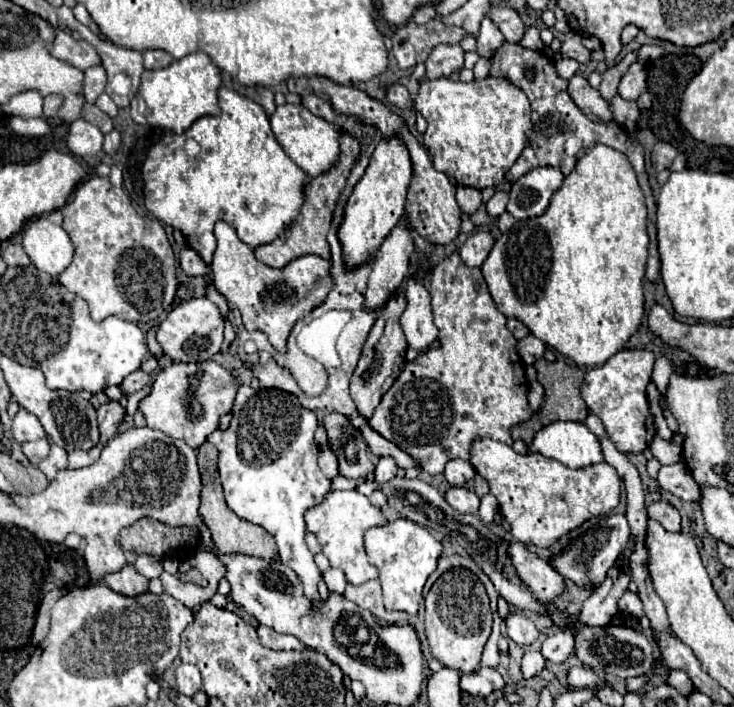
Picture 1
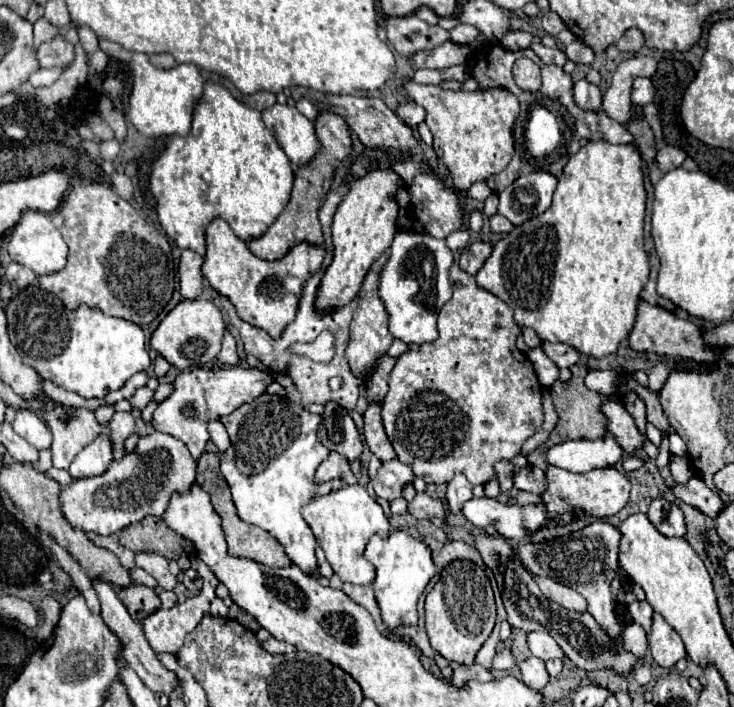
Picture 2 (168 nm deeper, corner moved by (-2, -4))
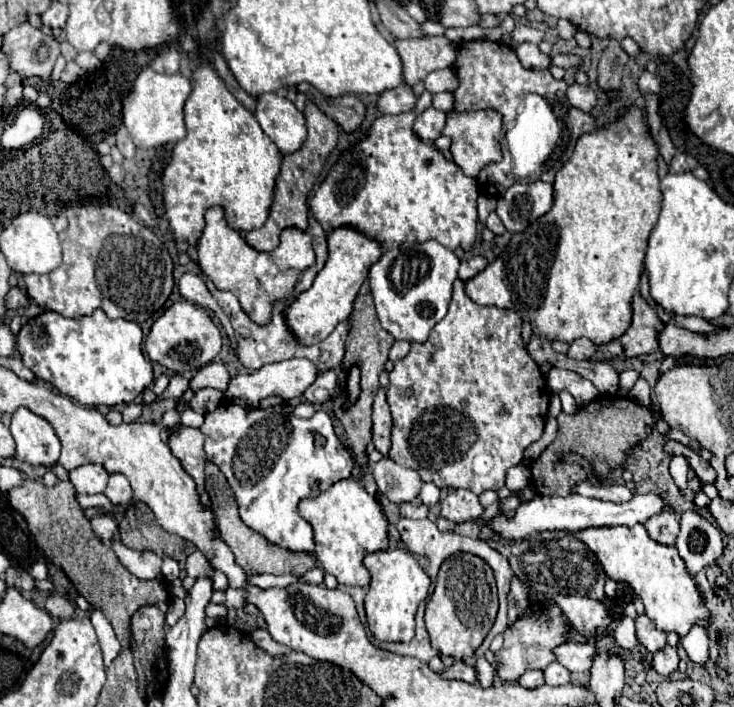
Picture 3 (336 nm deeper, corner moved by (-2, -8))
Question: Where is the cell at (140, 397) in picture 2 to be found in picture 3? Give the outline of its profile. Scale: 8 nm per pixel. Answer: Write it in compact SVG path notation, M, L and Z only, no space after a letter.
M173 376L171 382L169 382L169 386L167 386L167 390L165 390L161 396L157 396L157 400L167 400L167 398L175 400L175 398L179 398L187 388L189 388L189 380L187 380L187 378L183 378L183 376Z

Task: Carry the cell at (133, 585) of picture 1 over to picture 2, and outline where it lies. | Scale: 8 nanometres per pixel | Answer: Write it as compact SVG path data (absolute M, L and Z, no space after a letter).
M135 584L131 588L117 588L115 592L123 600L123 604L129 610L129 614L133 616L133 620L137 620L137 622L141 622L151 612L161 608L161 600L155 594L155 590L147 588L143 584Z

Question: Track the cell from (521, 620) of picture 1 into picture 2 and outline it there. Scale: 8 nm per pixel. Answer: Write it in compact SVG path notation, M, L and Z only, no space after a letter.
M529 632L527 644L529 644L529 650L537 658L541 658L543 662L547 662L551 658L565 658L565 652L561 650L561 646L551 636L547 636L545 632Z

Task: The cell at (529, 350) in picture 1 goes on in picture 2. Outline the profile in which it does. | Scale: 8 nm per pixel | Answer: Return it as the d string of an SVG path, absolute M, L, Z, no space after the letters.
M543 342L541 344L545 354L559 366L559 368L571 368L573 364L579 362L579 352L575 348L571 348L569 344L551 344L551 342Z

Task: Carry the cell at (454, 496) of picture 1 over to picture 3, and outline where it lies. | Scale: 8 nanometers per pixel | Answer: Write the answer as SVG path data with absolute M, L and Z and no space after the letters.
M569 494L565 498L559 496L535 496L533 500L521 504L515 510L515 516L507 516L505 512L495 514L487 526L497 532L501 538L509 540L509 542L517 542L517 540L525 540L525 538L533 538L535 534L541 532L579 532L591 526L635 526L637 522L645 522L649 516L661 512L661 510L669 510L663 500L659 496L651 496L651 494L643 494L643 496L633 496L629 502L625 504L611 504L611 502L603 502L603 500L595 500L595 498L585 498L579 494Z

